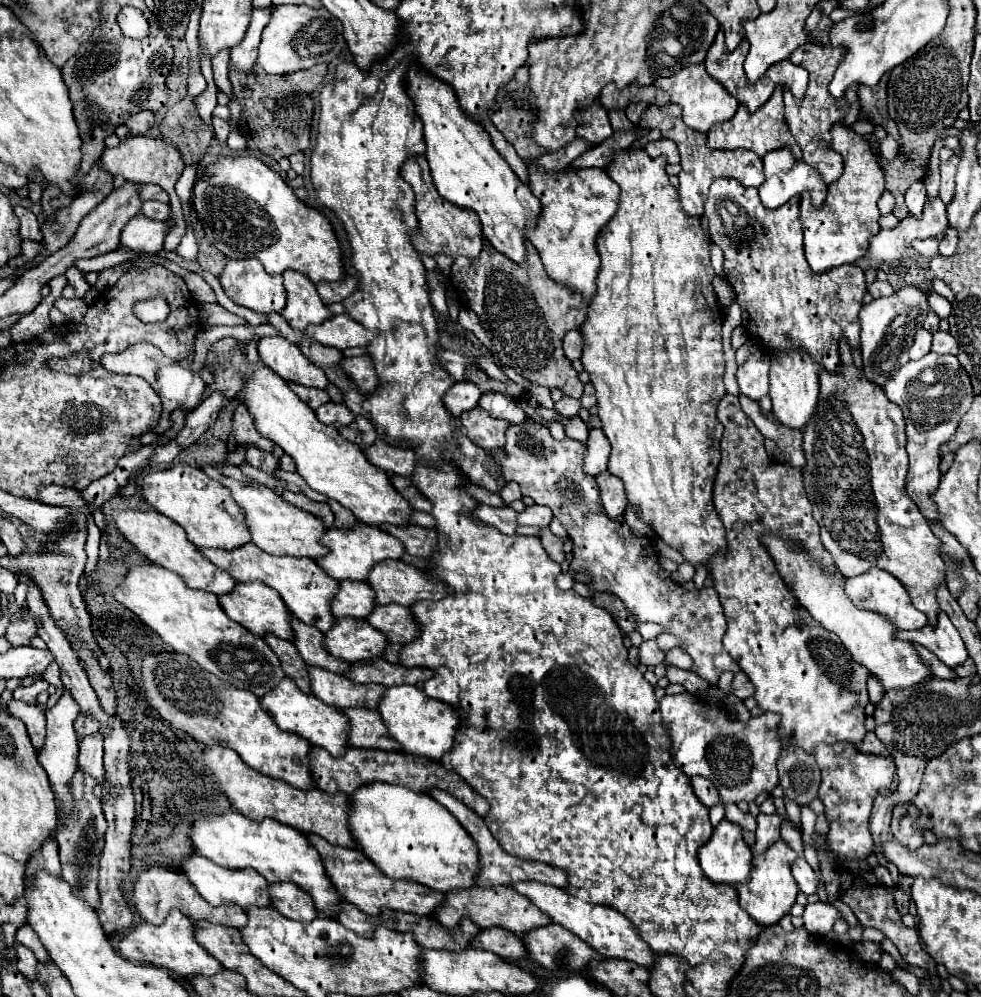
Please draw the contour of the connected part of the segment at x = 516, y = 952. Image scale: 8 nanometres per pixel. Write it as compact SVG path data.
M490 927L490 929L482 929L474 939L472 939L472 947L484 949L484 951L492 951L504 959L520 959L526 957L526 945L522 941L520 935L514 935L506 929L500 927Z

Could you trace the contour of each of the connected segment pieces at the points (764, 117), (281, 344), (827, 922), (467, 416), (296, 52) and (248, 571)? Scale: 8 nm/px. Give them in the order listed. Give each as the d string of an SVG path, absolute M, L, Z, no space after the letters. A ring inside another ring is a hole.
M778 85L778 89L772 93L770 101L766 101L758 111L750 113L746 105L740 105L736 115L730 121L718 123L708 131L708 147L714 147L714 149L740 149L742 147L742 149L750 149L756 155L764 157L768 151L776 151L776 149L782 149L786 145L792 147L792 153L796 159L802 157L800 145L794 141L794 137L786 125L786 119L784 119L782 85Z
M262 337L258 343L258 355L264 365L268 365L276 375L286 381L294 381L306 387L326 389L328 379L320 367L302 355L298 345L286 341L284 337Z
M818 901L818 903L806 905L802 919L804 919L804 929L808 933L826 935L826 933L832 931L834 923L838 919L842 919L842 915L840 915L840 911L834 905L824 903L824 901Z
M474 407L462 413L460 423L466 429L468 439L474 441L478 447L482 447L486 453L502 447L508 423L502 419L490 417L490 413L484 411L482 407Z
M280 5L274 9L270 23L262 33L262 43L258 47L258 65L270 75L294 73L300 69L310 69L318 63L334 61L344 49L346 41L342 37L342 23L330 15L324 7L312 9L308 5Z
M254 543L242 545L234 551L224 551L224 549L204 549L202 555L206 555L216 567L228 571L238 583L250 583L250 581L260 581L280 593L284 599L286 607L294 617L298 617L306 625L314 625L322 633L328 633L336 623L330 603L334 595L338 593L338 581L334 581L314 559L304 559L304 557L276 557L268 555Z

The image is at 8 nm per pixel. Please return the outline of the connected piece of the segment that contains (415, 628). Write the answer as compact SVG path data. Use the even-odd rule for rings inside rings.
M390 603L380 605L368 617L368 623L382 631L388 643L410 643L420 635L420 625L414 621L408 607Z

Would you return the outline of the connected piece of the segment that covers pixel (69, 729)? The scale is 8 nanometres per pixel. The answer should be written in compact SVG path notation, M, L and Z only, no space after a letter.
M64 691L62 697L58 699L58 703L52 709L46 709L46 743L44 749L38 755L40 765L44 767L44 771L50 777L50 785L54 789L54 793L62 799L64 811L70 813L70 791L68 791L68 781L72 779L76 767L78 767L78 737L74 733L74 719L80 713L78 703L74 701L74 697L70 695L70 691Z

